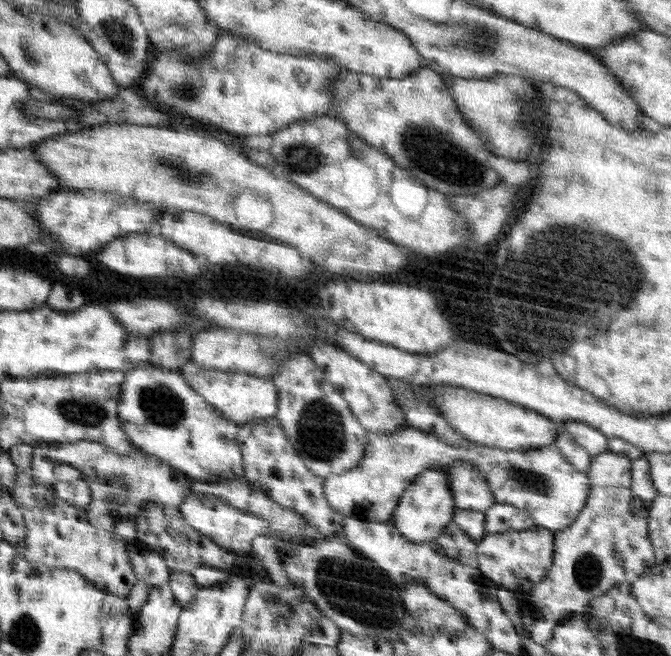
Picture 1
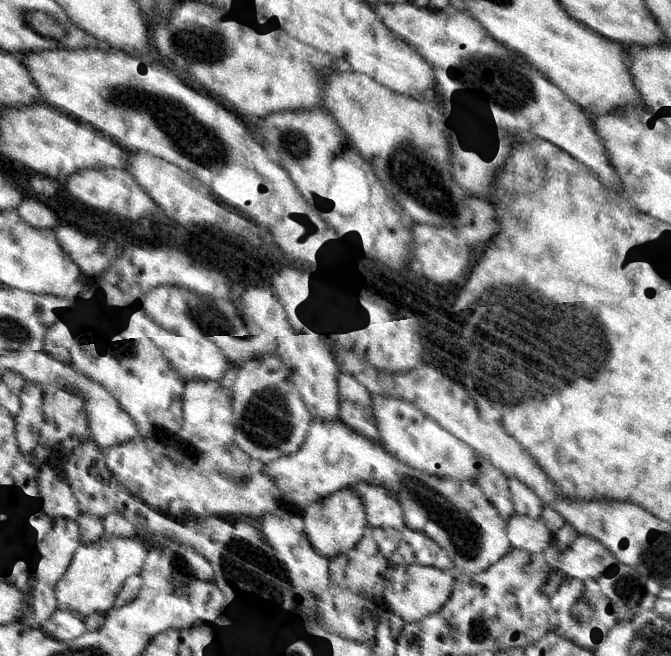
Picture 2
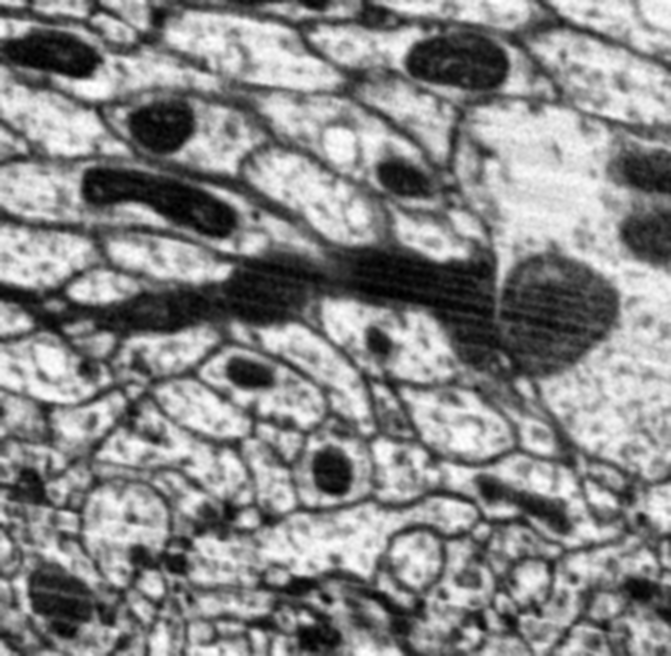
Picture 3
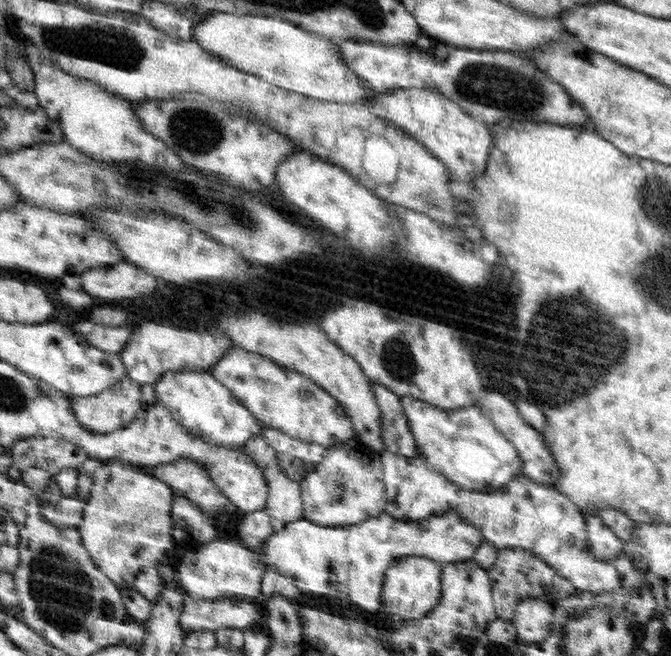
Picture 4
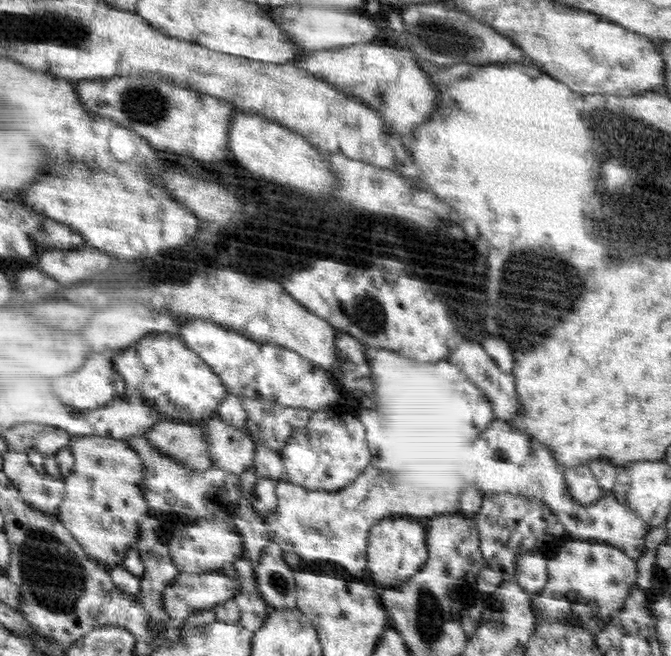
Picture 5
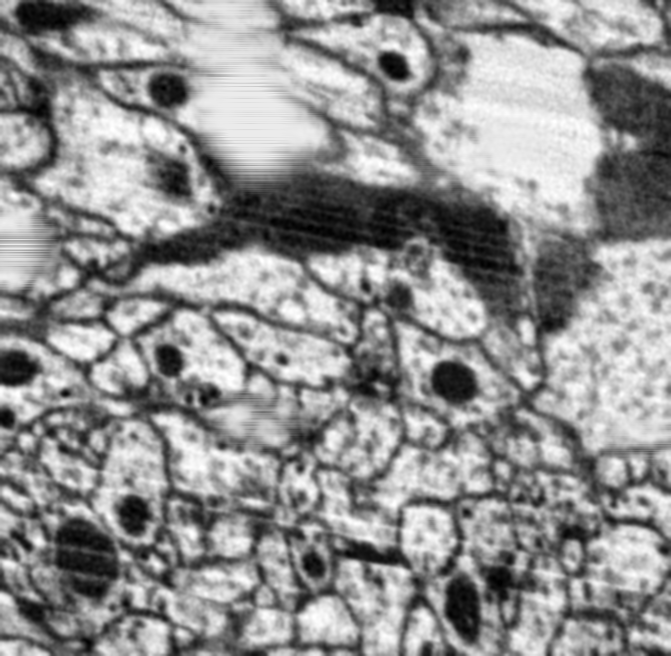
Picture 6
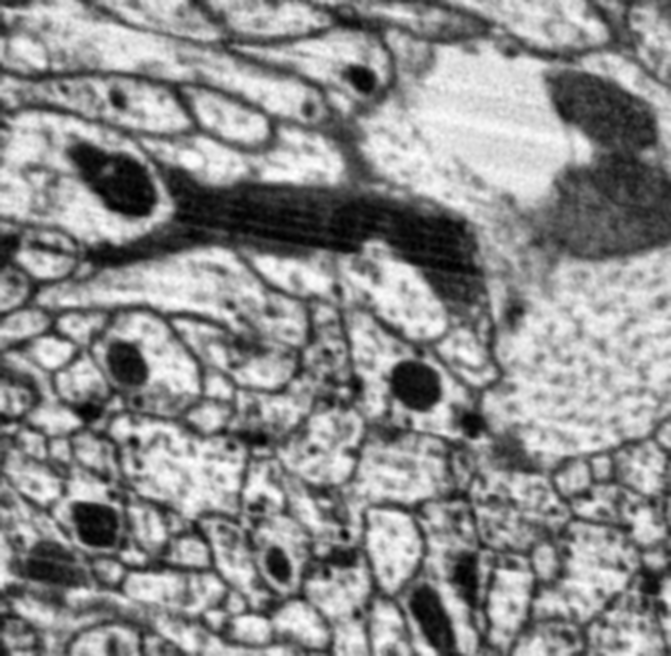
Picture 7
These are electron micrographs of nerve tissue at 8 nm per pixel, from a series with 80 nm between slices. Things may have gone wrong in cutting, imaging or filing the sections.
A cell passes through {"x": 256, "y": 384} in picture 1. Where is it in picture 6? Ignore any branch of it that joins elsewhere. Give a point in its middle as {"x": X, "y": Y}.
{"x": 197, "y": 367}

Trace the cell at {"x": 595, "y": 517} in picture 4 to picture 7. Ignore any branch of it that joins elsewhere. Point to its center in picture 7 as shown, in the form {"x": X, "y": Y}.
{"x": 575, "y": 479}

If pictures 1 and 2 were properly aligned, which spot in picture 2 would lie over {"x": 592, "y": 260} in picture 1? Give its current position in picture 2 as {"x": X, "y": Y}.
{"x": 576, "y": 327}

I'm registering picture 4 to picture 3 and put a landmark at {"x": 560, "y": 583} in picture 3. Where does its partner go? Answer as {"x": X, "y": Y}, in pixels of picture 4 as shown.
{"x": 560, "y": 618}

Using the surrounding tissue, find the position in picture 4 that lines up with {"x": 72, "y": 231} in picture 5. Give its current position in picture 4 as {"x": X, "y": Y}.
{"x": 106, "y": 251}

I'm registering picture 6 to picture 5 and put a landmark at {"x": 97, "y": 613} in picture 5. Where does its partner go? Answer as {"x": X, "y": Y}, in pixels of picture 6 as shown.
{"x": 133, "y": 598}

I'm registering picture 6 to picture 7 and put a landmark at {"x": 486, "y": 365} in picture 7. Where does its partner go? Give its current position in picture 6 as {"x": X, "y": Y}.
{"x": 524, "y": 365}

